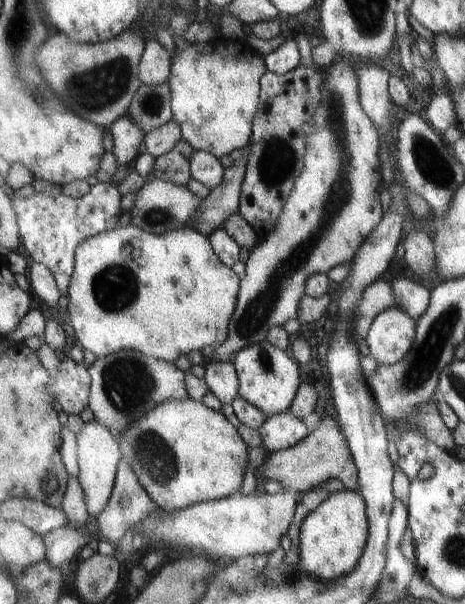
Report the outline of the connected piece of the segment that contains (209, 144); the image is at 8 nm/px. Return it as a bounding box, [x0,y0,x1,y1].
[168,27,268,160]

